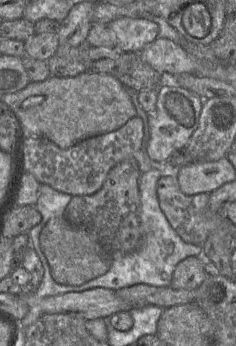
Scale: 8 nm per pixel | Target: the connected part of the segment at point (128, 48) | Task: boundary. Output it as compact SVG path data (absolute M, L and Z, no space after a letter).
M120 17L111 21L108 27L116 37L116 49L119 52L139 53L159 34L158 24L138 17Z

